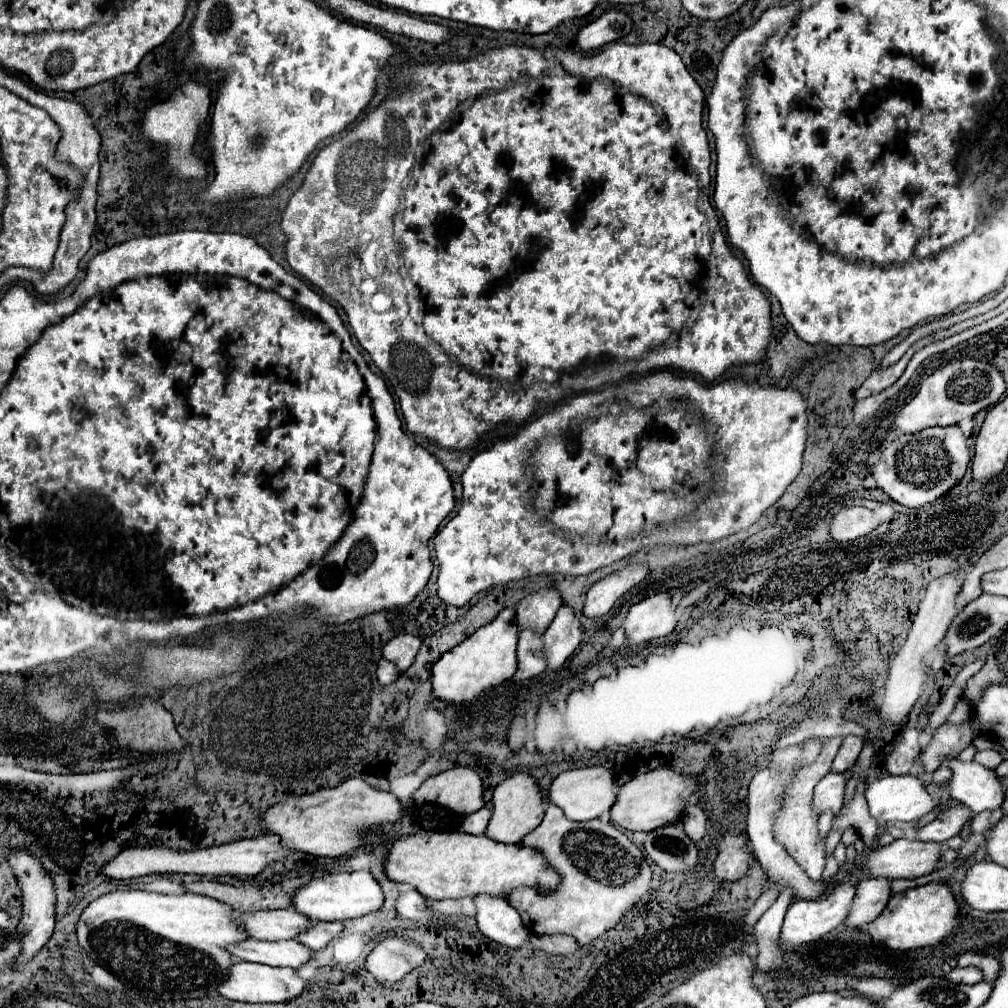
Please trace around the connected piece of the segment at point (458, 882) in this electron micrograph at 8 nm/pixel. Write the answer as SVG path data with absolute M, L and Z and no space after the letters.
M434 831L430 836L420 833L396 836L388 842L382 868L392 882L410 884L432 900L472 898L476 894L504 896L510 888L518 886L532 886L546 892L558 884L558 874L546 868L540 852L522 844L502 844L484 834L472 836L459 831Z

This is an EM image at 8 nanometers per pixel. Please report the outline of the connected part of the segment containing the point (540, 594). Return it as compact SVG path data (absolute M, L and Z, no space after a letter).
M544 588L528 594L516 606L516 624L518 628L532 628L536 632L544 632L554 620L560 606L562 598L556 588Z

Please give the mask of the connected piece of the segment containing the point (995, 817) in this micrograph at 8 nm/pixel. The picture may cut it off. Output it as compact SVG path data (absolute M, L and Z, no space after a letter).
M996 808L996 810L986 810L986 812L980 812L972 818L972 832L974 834L980 834L980 832L986 832L988 828L992 828L996 822L1000 822L1004 818L1002 814L1002 808Z

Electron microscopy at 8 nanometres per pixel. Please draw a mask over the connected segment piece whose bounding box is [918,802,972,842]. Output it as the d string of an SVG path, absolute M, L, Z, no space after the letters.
M952 802L952 806L948 806L934 822L918 830L918 840L946 842L952 836L958 836L970 818L972 818L972 812L964 804Z

